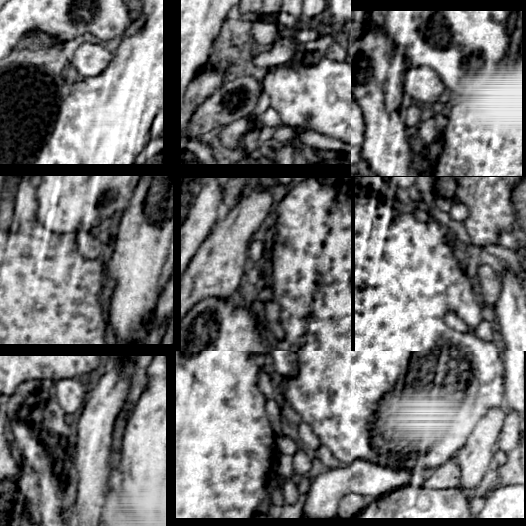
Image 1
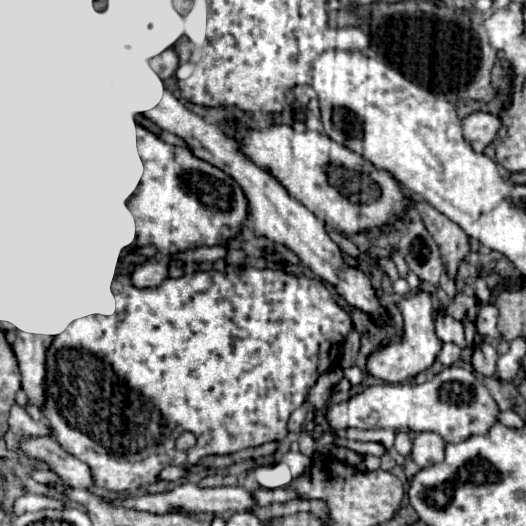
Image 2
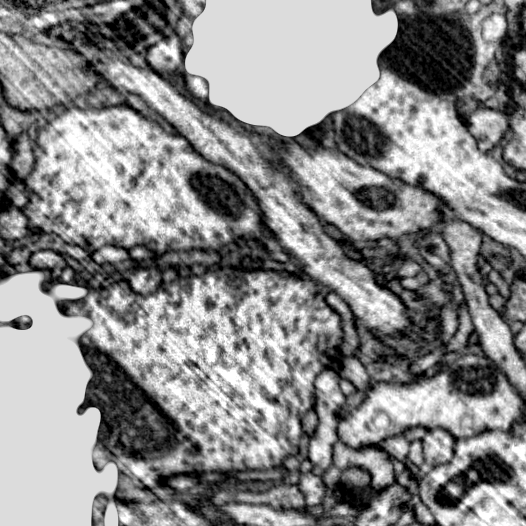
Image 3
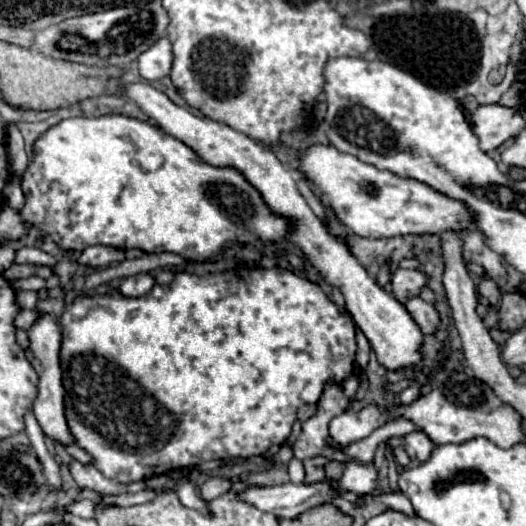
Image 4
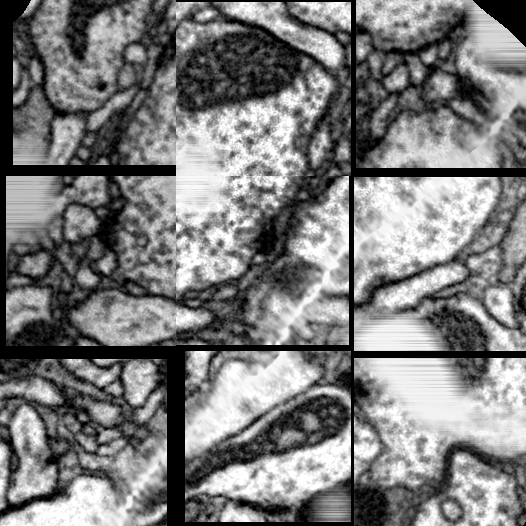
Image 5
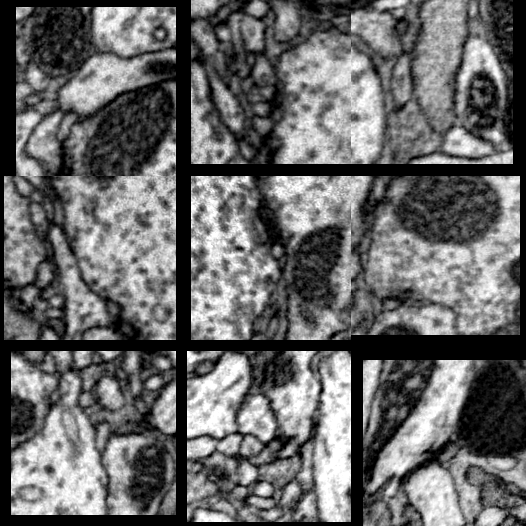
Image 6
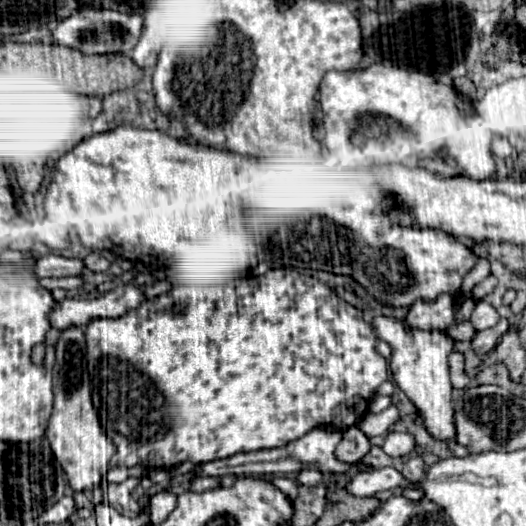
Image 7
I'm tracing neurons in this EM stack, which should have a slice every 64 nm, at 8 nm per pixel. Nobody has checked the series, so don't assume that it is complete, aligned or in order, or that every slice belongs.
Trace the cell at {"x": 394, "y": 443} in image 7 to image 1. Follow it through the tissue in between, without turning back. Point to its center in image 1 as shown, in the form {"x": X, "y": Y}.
{"x": 422, "y": 83}

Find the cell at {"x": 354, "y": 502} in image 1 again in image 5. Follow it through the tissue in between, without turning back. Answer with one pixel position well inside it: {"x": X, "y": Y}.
{"x": 360, "y": 46}

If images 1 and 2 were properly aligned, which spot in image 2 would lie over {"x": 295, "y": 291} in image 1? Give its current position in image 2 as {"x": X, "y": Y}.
{"x": 234, "y": 287}

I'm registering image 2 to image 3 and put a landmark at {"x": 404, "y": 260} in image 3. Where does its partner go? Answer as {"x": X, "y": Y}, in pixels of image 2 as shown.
{"x": 398, "y": 264}

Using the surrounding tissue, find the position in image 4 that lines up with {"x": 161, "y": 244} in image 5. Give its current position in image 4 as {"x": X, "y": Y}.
{"x": 313, "y": 355}

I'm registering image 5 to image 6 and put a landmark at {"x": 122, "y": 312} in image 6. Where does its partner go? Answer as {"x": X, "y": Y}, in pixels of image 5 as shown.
{"x": 113, "y": 210}

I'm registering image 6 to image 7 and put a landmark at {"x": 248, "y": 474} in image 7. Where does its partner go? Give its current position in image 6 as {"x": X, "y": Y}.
{"x": 50, "y": 253}

